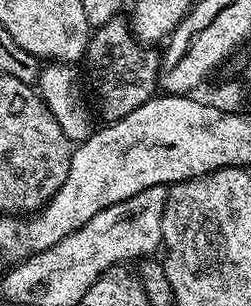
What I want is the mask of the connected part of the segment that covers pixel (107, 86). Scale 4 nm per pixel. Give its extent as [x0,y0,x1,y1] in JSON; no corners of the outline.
[86,18,160,123]

